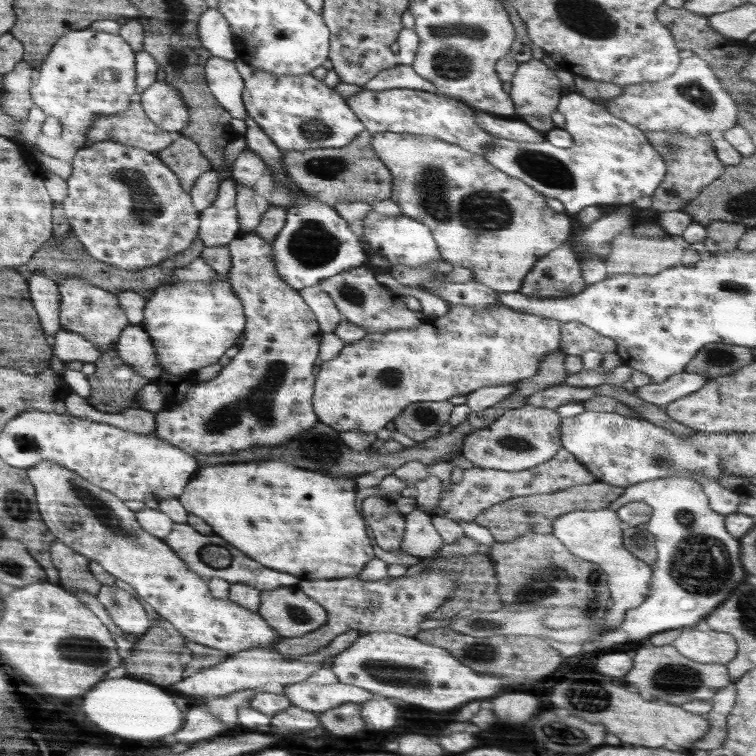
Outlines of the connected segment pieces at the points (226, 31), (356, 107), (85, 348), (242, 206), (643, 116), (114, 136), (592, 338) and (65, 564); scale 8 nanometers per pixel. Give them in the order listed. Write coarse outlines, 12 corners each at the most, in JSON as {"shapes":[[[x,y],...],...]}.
{"shapes":[[[208,7],[198,38],[211,56],[237,58],[230,26]],[[409,88],[345,98],[368,132],[442,139],[484,156],[494,134],[456,98]],[[76,332],[54,334],[55,354],[63,363],[96,362],[102,355]],[[237,184],[239,236],[254,232],[269,210],[253,186]],[[710,64],[624,85],[605,109],[645,133],[721,138],[735,102]],[[141,94],[128,109],[96,117],[86,138],[116,141],[151,153],[181,134],[146,116]],[[573,321],[561,324],[560,350],[615,352],[616,341]],[[62,541],[51,544],[59,586],[96,596],[92,561]]]}

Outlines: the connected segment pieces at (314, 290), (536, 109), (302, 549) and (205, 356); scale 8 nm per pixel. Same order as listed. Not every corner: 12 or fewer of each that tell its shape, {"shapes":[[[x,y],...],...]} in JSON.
{"shapes":[[[319,284],[300,290],[324,334],[345,317]],[[534,58],[519,63],[509,95],[517,117],[550,116],[568,94]],[[200,467],[177,499],[310,581],[376,558],[356,478]],[[227,279],[154,289],[140,326],[168,376],[217,364],[245,330]]]}

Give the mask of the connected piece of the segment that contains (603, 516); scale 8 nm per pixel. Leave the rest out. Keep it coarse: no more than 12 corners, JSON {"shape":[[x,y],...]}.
{"shape":[[574,510],[552,524],[566,548],[602,568],[626,615],[652,566],[622,546],[615,510]]}

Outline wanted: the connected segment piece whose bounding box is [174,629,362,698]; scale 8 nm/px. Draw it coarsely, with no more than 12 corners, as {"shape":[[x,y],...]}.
{"shape":[[348,630],[312,654],[286,659],[248,647],[176,683],[206,698],[296,684],[362,632]]}

